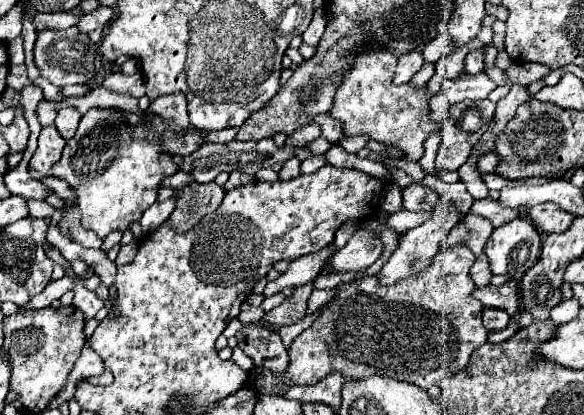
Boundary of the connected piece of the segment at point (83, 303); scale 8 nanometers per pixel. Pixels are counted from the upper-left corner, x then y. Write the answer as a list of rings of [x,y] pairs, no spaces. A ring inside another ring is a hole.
[[[72,266],[64,268],[64,274],[70,276],[70,278],[74,278],[74,288],[72,288],[72,292],[74,292],[74,306],[84,312],[86,320],[94,318],[96,312],[104,306],[104,302],[102,302],[94,292],[90,292],[90,290],[84,286],[84,280],[80,280],[80,276],[72,270]]]

